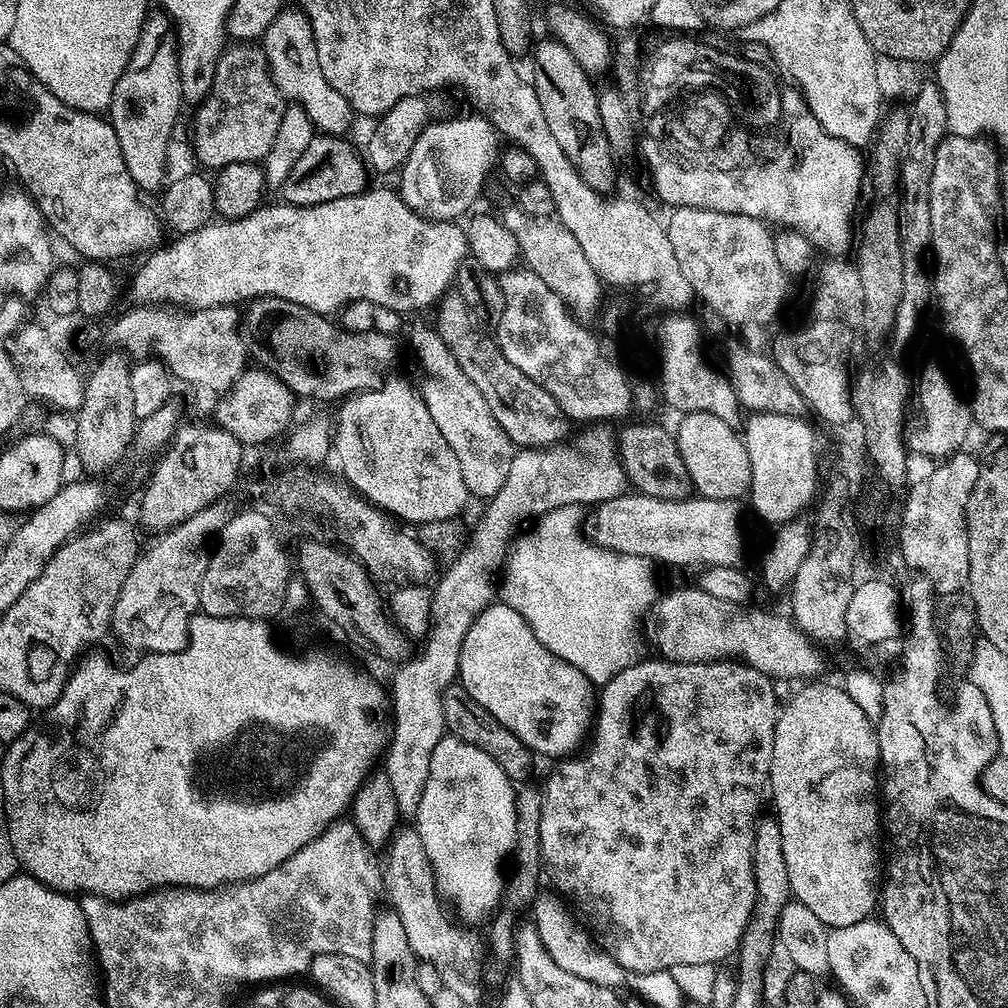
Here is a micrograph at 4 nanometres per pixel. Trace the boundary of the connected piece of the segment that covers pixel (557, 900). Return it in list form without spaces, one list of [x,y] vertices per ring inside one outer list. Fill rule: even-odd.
[[[540,894],[534,903],[536,929],[542,946],[546,946],[550,958],[554,958],[554,962],[558,962],[558,966],[562,966],[562,970],[570,970],[574,974],[578,974],[578,978],[586,978],[598,986],[619,989],[620,983],[626,979],[624,968],[581,927],[577,917],[570,911],[569,905],[559,895],[551,895]],[[575,919],[578,925],[576,925]]]

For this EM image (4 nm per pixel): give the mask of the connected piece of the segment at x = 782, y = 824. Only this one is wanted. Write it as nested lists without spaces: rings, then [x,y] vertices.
[[[818,682],[805,683],[801,692],[796,692],[788,700],[788,705],[779,709],[774,730],[774,750],[768,778],[770,781],[770,796],[772,792],[772,804],[778,826],[782,830],[782,858],[786,858],[786,874],[790,874],[791,895],[802,902],[813,914],[829,929],[853,926],[853,924],[869,919],[872,912],[878,908],[878,884],[876,879],[882,876],[882,860],[880,864],[880,836],[882,840],[882,808],[878,803],[878,769],[880,768],[880,747],[876,737],[876,724],[862,714],[862,709],[850,699],[850,694],[844,692],[843,687],[832,684],[816,684]]]

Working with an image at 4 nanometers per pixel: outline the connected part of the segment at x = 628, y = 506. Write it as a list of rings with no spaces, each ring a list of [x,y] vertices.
[[[635,490],[625,491],[623,496],[610,498],[595,505],[586,516],[586,535],[593,544],[618,554],[646,556],[660,564],[698,564],[707,566],[734,567],[744,556],[744,536],[740,533],[740,505],[737,500],[708,500],[689,498],[686,500],[663,500],[653,496],[642,496]]]

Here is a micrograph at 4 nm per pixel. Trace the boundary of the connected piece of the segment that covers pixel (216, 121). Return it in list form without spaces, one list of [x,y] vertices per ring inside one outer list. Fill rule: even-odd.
[[[236,42],[225,47],[216,62],[214,86],[206,99],[200,101],[192,120],[192,148],[196,151],[199,167],[219,170],[234,162],[260,162],[274,146],[278,126],[286,107],[286,97],[281,94],[274,78],[268,72],[268,63],[263,47],[256,42]]]

